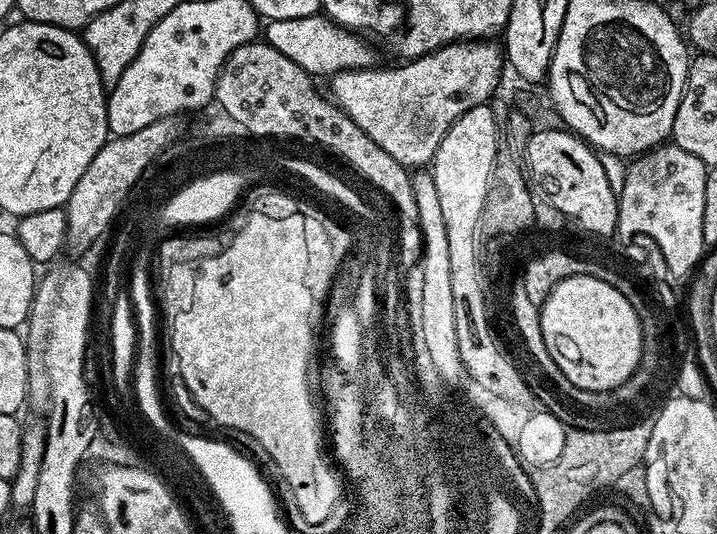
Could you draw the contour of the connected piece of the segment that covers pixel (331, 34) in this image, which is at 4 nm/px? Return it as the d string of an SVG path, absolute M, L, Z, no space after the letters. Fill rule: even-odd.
M323 14L267 21L263 25L262 36L270 46L274 46L274 50L298 62L298 66L302 66L302 70L309 72L313 78L320 78L323 72L345 72L356 68L370 68L374 64L372 48L361 33L344 28Z

